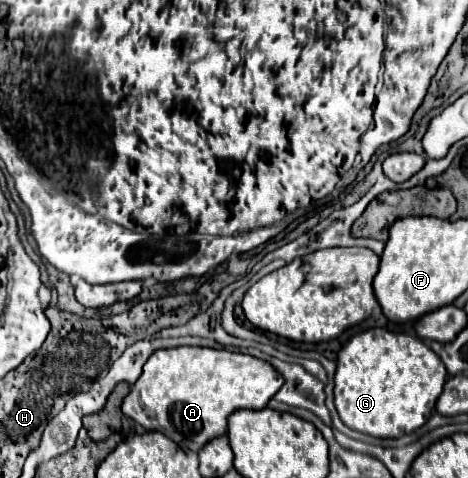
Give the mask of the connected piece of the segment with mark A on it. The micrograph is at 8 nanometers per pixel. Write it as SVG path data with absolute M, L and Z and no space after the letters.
M175 347L155 351L143 365L143 373L123 401L123 413L147 431L159 431L183 449L199 451L205 443L227 433L227 417L237 409L265 409L269 399L281 389L281 373L269 363L243 353L209 347Z

